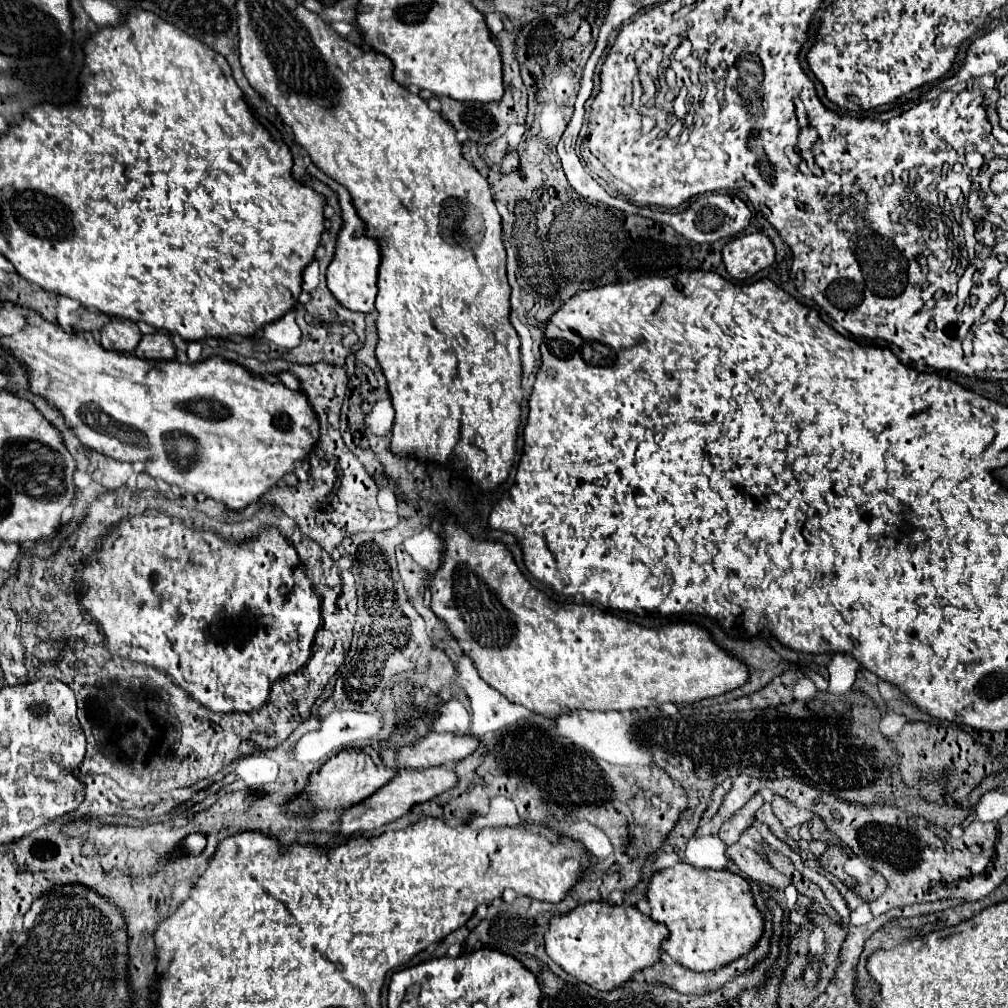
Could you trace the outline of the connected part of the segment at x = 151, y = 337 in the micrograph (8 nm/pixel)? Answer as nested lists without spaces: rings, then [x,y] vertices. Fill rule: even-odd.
[[[165,331],[143,335],[141,343],[135,349],[135,355],[141,359],[175,359],[175,347],[171,343],[171,335]]]

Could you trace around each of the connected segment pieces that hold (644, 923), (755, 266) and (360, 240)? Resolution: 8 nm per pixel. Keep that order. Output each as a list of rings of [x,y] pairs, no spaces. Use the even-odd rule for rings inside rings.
[[[585,903],[573,909],[563,917],[551,919],[549,933],[545,935],[545,951],[547,955],[569,975],[577,981],[587,983],[597,991],[613,991],[621,987],[625,981],[631,981],[637,971],[651,967],[661,961],[661,943],[669,937],[669,931],[663,923],[653,921],[651,917],[643,915],[637,907],[631,905],[607,905],[607,903]]]
[[[763,233],[733,237],[723,247],[723,263],[733,279],[747,279],[775,261],[775,247]]]
[[[309,165],[307,169],[313,177],[317,177],[321,183],[325,183],[327,187],[331,187],[337,197],[339,197],[339,207],[341,207],[341,219],[343,219],[343,227],[337,233],[337,243],[335,243],[335,257],[327,267],[327,287],[329,291],[335,295],[335,299],[351,309],[351,311],[361,311],[361,313],[371,313],[375,309],[375,297],[377,297],[377,267],[379,267],[379,247],[375,239],[369,239],[363,235],[363,223],[361,219],[357,219],[357,211],[353,211],[351,207],[351,199],[349,199],[349,191],[345,191],[345,187],[341,187],[337,181],[329,179],[321,169],[317,169],[315,165]]]

